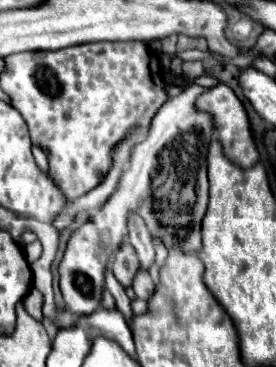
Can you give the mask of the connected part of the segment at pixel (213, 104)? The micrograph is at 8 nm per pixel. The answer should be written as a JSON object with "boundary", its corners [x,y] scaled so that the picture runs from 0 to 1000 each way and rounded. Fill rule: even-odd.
{"boundary":[[[790,229],[754,240],[732,262],[717,262],[710,272],[710,300],[739,305],[754,316],[768,316],[775,349],[790,360],[790,387],[804,392],[812,425],[855,447],[862,458],[906,458],[935,441],[935,414],[928,398],[913,387],[913,365],[906,365],[906,338],[899,338],[899,316],[891,300],[877,289],[877,278],[855,267],[855,256],[819,234],[819,229]]]}

